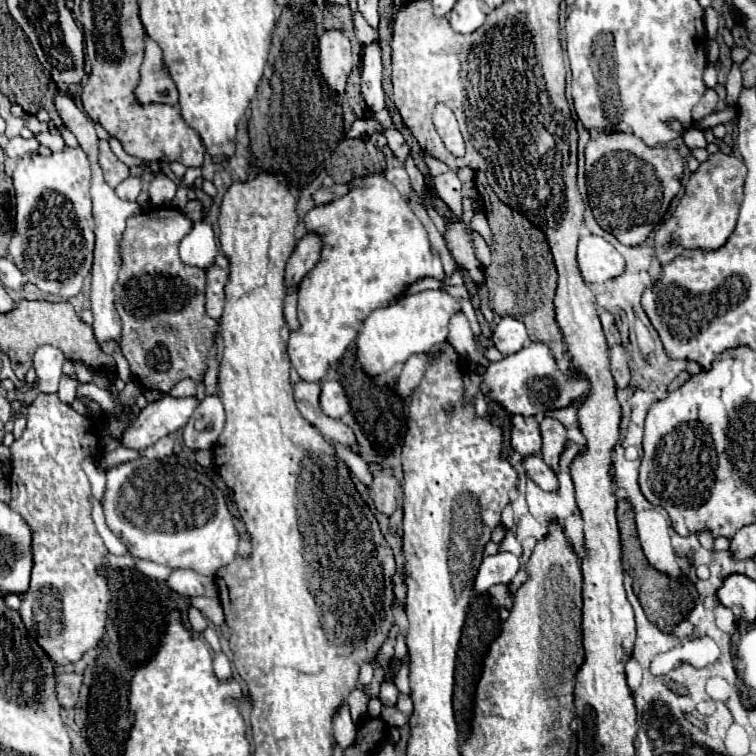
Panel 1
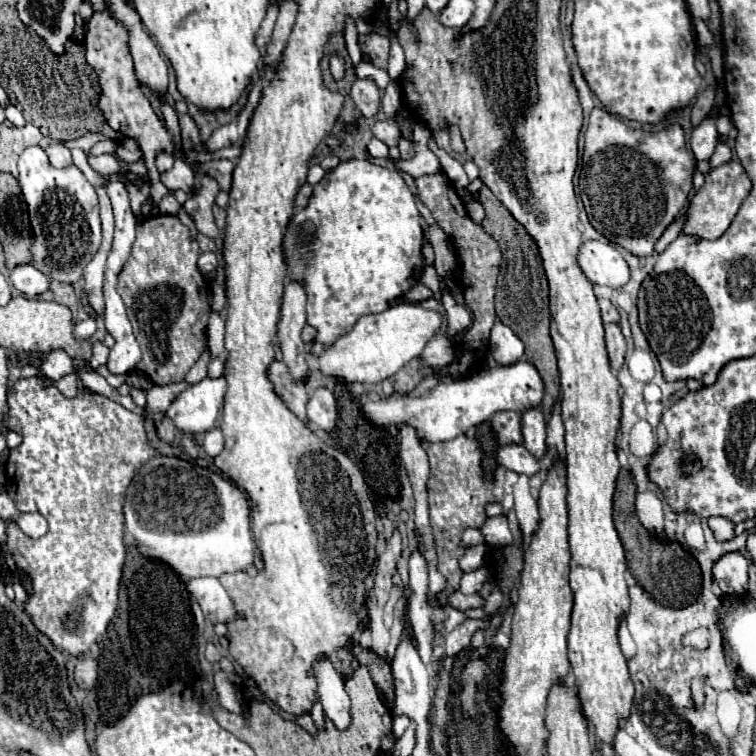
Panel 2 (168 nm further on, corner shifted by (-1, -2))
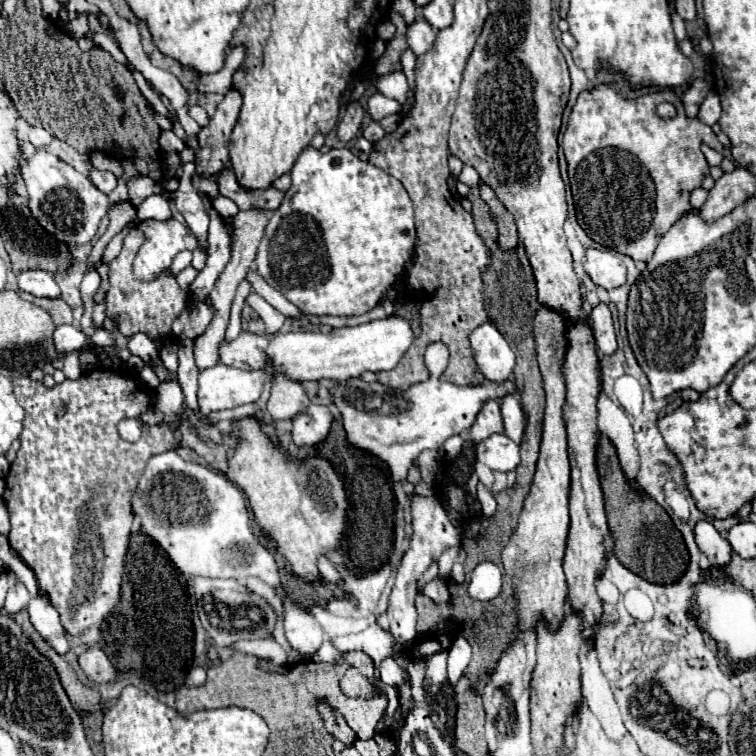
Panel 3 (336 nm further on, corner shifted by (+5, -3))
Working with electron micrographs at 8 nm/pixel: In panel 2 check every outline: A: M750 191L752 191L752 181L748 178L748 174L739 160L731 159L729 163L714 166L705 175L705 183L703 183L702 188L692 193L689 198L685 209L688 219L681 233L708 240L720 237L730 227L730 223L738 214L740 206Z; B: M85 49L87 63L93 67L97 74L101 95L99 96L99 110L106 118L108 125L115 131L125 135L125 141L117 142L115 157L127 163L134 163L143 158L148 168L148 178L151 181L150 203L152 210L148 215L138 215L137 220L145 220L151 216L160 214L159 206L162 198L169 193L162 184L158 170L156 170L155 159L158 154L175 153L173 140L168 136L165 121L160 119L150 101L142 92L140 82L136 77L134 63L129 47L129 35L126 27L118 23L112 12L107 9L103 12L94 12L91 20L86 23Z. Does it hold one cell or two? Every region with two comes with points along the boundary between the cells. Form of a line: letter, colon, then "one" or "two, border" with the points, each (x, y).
A: one
B: two, border (126, 138), (130, 137), (138, 144), (143, 157)

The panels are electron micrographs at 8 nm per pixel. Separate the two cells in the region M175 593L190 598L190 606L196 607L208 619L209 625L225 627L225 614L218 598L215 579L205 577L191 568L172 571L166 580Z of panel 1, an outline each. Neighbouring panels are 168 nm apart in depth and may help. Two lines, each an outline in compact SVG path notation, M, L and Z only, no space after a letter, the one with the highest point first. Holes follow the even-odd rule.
M191 568L175 569L166 582L171 590L187 598L218 596L215 579L205 577L205 575L193 571Z
M196 596L190 597L190 606L196 607L208 619L209 625L217 628L225 627L225 614L221 602L216 597Z

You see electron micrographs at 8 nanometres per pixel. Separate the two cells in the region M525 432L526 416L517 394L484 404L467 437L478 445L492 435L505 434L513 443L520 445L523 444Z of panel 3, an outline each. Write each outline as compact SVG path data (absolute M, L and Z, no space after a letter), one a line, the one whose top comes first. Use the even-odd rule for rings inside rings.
M519 395L504 396L500 404L500 411L504 419L504 432L509 440L517 445L523 444L526 432L526 416L519 400Z
M489 400L480 410L467 437L478 445L482 440L487 440L492 435L503 434L503 432L504 419L500 411L500 404L496 400Z

